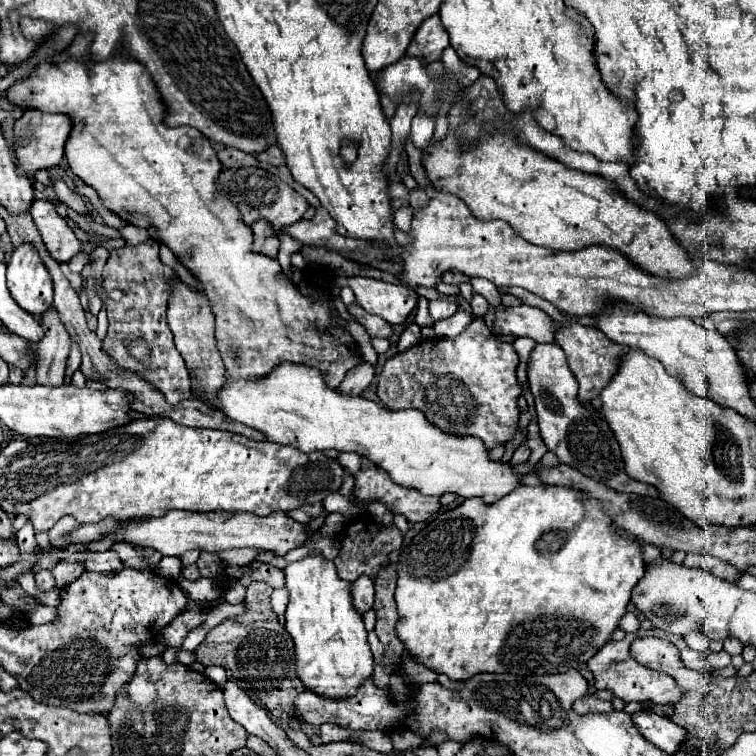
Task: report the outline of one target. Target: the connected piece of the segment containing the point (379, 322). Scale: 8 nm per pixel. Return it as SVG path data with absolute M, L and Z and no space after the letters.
M348 305L348 313L352 315L354 321L358 321L360 325L364 325L366 333L370 337L388 337L392 333L392 327L388 321L384 321L382 317L378 315L372 315L368 311L364 311L360 305Z

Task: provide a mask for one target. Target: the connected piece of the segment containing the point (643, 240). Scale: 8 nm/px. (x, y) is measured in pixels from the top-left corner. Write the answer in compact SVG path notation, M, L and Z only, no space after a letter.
M490 137L490 141L482 141L482 145L478 145L478 149L470 149L470 153L454 149L446 139L438 145L432 141L424 153L422 165L426 169L426 177L438 185L438 189L446 189L448 193L462 197L482 219L508 221L518 229L518 233L522 233L522 237L534 241L534 245L546 245L550 249L580 249L590 243L610 245L622 249L622 253L634 257L642 269L650 269L650 273L658 273L658 277L686 277L686 273L694 269L690 257L686 257L686 249L654 213L632 205L632 201L624 199L606 179L568 169L534 149L526 149L526 145L514 145L510 137Z

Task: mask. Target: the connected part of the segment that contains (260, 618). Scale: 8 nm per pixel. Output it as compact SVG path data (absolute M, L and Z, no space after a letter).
M258 581L248 585L248 593L244 603L248 605L248 613L240 617L230 617L208 631L206 641L196 649L198 661L204 665L222 665L230 679L240 683L242 689L260 699L260 703L268 709L268 713L276 721L292 721L296 717L294 699L302 691L306 691L304 683L296 675L296 655L290 633L278 623L278 617L270 609L270 593L268 585Z

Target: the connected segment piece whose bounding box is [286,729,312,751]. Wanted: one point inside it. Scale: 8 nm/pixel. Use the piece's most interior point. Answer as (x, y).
(298, 738)

